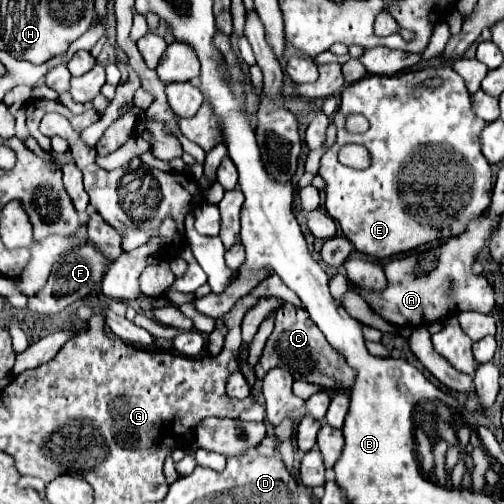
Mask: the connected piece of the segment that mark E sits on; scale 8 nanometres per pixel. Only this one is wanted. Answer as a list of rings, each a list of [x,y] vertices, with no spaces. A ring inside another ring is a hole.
[[[443,63],[437,67],[425,67],[421,71],[407,71],[395,77],[369,75],[355,81],[343,89],[341,105],[333,121],[337,125],[337,141],[323,155],[319,169],[319,175],[325,179],[325,209],[333,219],[337,219],[343,235],[359,253],[383,259],[431,241],[455,237],[465,231],[465,225],[473,217],[479,217],[490,207],[493,175],[479,147],[479,133],[485,127],[485,121],[471,111],[469,91],[451,65]],[[431,77],[441,77],[443,85],[439,89],[425,89],[423,83]],[[351,113],[367,117],[371,127],[365,133],[349,133],[345,123]],[[347,143],[367,147],[371,155],[371,165],[367,169],[343,167],[337,161],[339,149]],[[409,161],[413,161],[413,173],[405,173]]]

